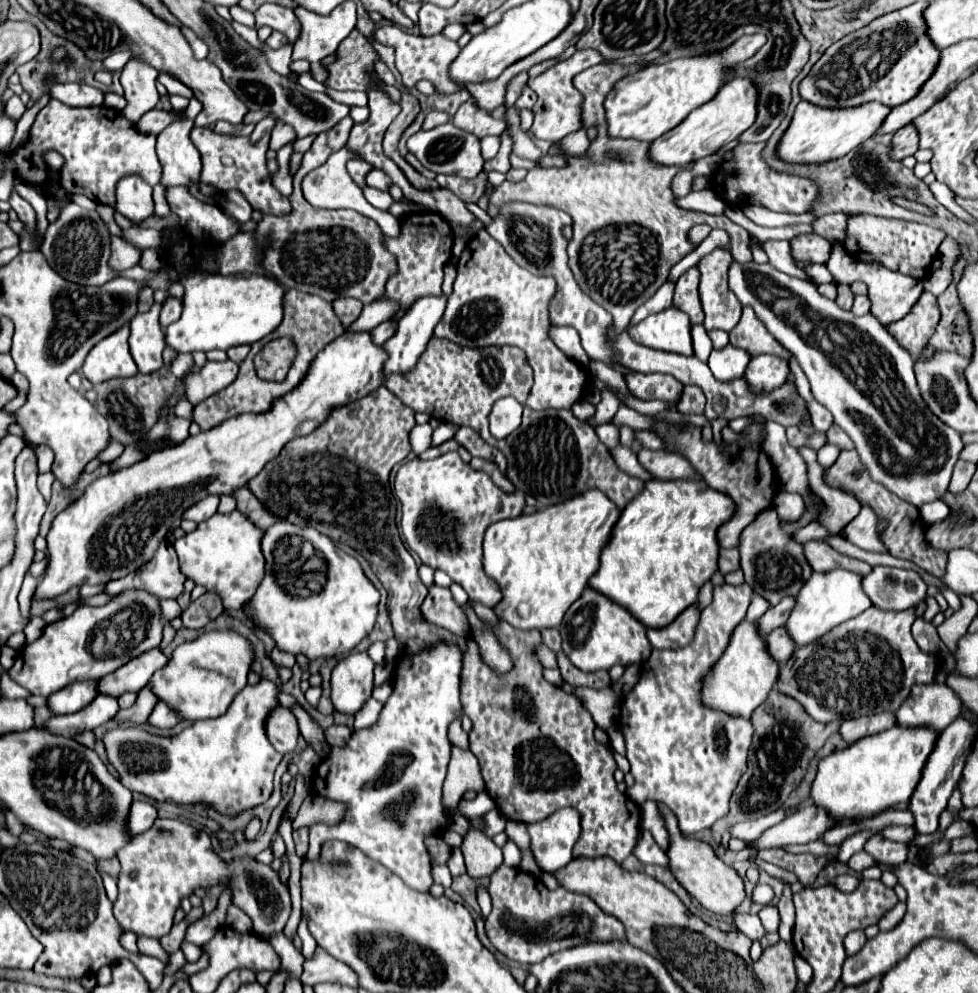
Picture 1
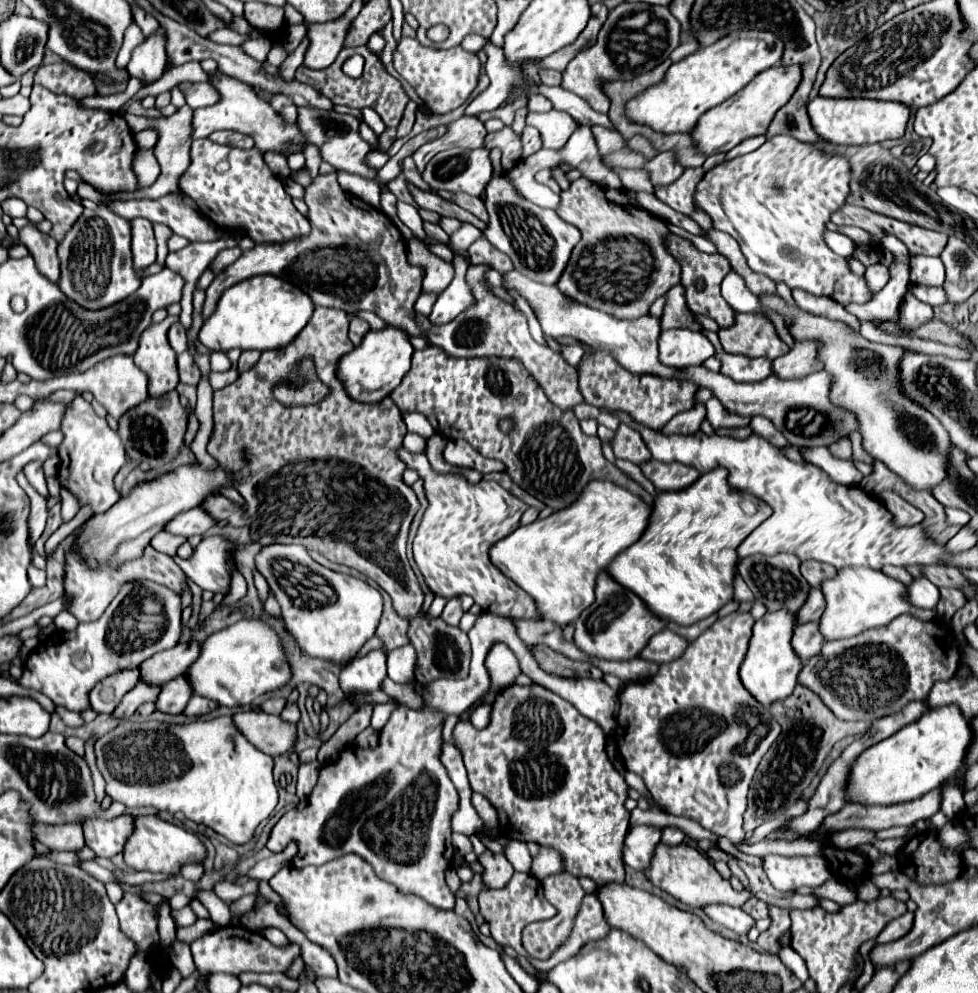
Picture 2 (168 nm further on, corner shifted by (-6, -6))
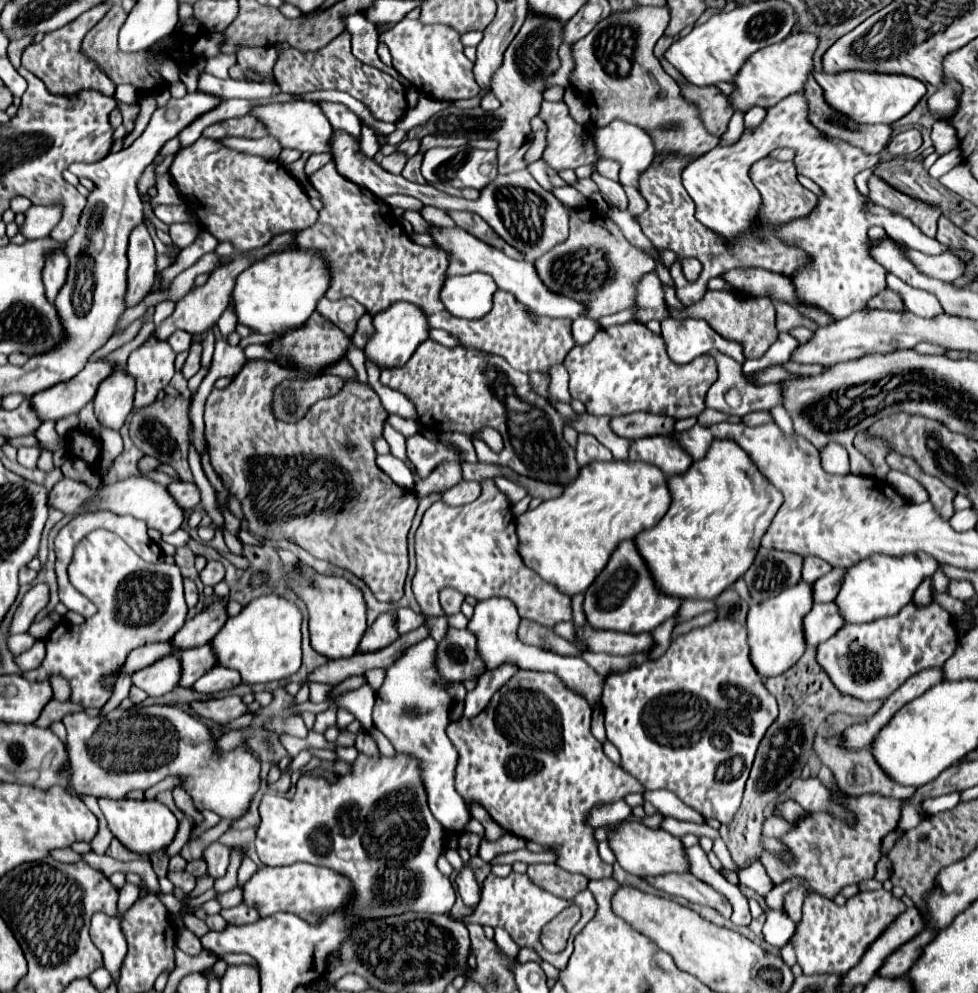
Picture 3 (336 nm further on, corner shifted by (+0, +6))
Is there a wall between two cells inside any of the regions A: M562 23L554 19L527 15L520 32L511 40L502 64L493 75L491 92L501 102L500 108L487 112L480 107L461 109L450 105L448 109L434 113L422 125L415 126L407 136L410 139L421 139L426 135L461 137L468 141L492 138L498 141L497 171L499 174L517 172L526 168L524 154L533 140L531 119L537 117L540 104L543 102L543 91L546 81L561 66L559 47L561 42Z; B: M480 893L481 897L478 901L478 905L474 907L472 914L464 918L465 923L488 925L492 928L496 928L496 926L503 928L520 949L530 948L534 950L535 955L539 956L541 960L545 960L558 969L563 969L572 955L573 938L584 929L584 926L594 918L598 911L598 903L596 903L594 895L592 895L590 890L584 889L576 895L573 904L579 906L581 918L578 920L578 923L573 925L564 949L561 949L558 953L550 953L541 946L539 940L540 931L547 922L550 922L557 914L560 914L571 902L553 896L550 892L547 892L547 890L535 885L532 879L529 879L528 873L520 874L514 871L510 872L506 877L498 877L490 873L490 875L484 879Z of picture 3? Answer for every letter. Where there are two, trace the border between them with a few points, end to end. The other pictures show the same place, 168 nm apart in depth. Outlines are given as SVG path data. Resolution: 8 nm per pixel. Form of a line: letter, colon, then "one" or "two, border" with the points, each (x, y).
A: one
B: one

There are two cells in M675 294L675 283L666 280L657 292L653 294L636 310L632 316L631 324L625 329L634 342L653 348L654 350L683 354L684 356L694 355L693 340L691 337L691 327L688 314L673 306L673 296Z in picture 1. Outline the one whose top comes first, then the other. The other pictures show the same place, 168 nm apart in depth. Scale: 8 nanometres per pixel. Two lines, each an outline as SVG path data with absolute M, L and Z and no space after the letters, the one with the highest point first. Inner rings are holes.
M666 280L649 300L639 306L634 316L632 316L631 324L641 322L648 315L660 313L661 310L673 305L674 294L675 283L672 280Z
M670 305L660 313L648 315L641 322L630 324L625 331L641 346L692 356L692 326L688 314Z

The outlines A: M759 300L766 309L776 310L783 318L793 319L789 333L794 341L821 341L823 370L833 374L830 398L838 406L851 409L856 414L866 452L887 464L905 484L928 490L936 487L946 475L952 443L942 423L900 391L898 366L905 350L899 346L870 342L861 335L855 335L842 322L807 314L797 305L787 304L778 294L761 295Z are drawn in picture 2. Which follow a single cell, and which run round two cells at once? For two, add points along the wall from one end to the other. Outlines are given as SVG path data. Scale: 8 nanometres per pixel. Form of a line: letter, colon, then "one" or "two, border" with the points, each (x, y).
A: one

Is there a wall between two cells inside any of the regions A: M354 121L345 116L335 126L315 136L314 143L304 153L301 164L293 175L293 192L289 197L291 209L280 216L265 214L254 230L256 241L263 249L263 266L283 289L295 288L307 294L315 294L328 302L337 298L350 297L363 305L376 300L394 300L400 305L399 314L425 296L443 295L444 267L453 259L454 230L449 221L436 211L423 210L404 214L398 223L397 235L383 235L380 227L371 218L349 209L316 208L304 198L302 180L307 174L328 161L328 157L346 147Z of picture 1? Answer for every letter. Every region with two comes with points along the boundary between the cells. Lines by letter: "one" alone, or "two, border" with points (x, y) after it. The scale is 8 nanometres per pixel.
A: two, border (382, 234), (380, 240), (395, 258), (396, 268), (387, 277), (383, 291), (378, 299)

